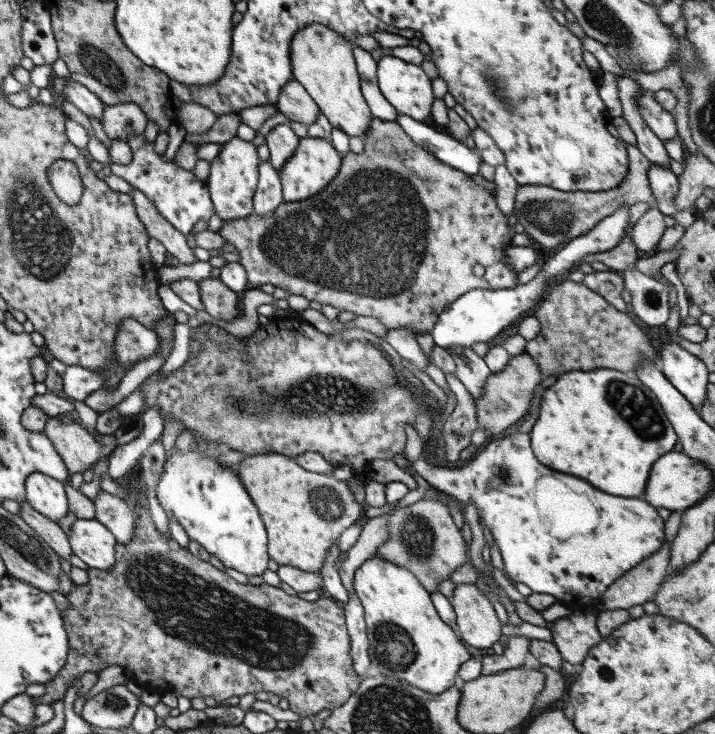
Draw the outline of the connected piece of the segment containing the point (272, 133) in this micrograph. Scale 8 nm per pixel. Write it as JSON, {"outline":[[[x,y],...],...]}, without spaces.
{"outline":[[[275,126],[269,130],[269,134],[265,136],[265,144],[269,146],[269,162],[275,168],[275,174],[279,176],[281,168],[285,166],[285,162],[295,154],[295,148],[299,146],[299,138],[289,130],[289,126]]]}

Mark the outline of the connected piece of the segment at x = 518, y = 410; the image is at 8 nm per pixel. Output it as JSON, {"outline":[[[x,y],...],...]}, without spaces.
{"outline":[[[523,352],[519,356],[511,356],[511,360],[507,362],[507,366],[501,372],[489,374],[489,378],[485,382],[483,398],[475,400],[479,428],[485,428],[489,434],[497,434],[497,432],[507,430],[507,426],[515,426],[515,422],[519,422],[519,418],[525,416],[525,412],[529,410],[533,394],[535,394],[535,386],[541,382],[543,382],[541,368],[527,352]]]}

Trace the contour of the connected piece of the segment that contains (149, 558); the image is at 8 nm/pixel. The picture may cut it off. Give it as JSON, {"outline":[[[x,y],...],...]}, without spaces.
{"outline":[[[131,502],[129,506],[135,512],[135,538],[127,544],[127,546],[115,546],[115,566],[113,572],[99,572],[99,570],[89,570],[89,584],[85,586],[75,586],[67,600],[69,600],[69,608],[61,612],[63,616],[63,626],[67,630],[67,640],[69,640],[69,654],[67,654],[67,664],[63,666],[63,670],[49,682],[47,692],[43,698],[33,698],[35,706],[37,704],[53,704],[57,700],[63,698],[65,688],[71,684],[73,676],[81,676],[85,672],[97,672],[109,666],[121,666],[131,678],[135,678],[135,682],[139,682],[139,686],[143,686],[145,690],[153,690],[153,692],[175,692],[179,696],[187,696],[191,698],[203,698],[203,696],[211,696],[215,698],[215,702],[227,702],[229,698],[237,696],[245,696],[245,694],[255,694],[259,690],[267,692],[267,694],[277,694],[279,698],[285,698],[289,704],[289,710],[299,714],[301,718],[311,718],[317,716],[321,710],[335,710],[337,706],[343,706],[351,694],[357,690],[357,686],[363,682],[363,678],[357,674],[357,670],[353,668],[353,660],[351,660],[351,640],[349,640],[349,632],[345,626],[345,616],[343,616],[343,608],[337,608],[333,604],[333,600],[327,598],[319,598],[315,602],[305,602],[297,596],[285,596],[279,588],[271,588],[267,584],[261,586],[251,586],[251,584],[239,584],[233,578],[229,578],[225,572],[215,570],[209,562],[197,560],[195,556],[189,554],[189,550],[183,550],[177,546],[175,540],[165,540],[151,524],[151,516],[149,510],[139,504],[139,502]]]}

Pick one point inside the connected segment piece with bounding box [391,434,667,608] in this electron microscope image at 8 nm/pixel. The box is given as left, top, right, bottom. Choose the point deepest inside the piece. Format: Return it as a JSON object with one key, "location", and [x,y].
{"location":[557,535]}

